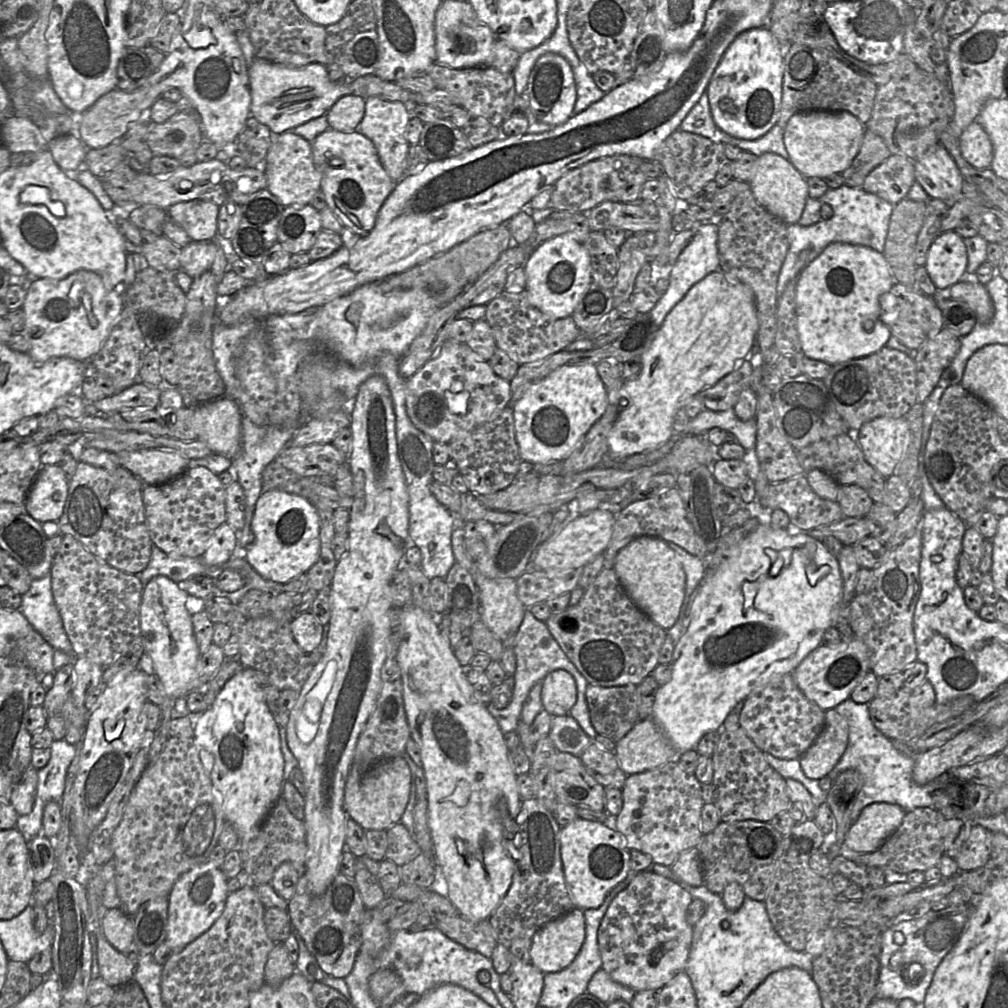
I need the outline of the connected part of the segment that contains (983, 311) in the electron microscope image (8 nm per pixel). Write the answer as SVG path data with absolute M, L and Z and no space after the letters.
M960 281L950 288L951 299L965 302L974 312L979 323L989 323L995 308L986 286L978 282Z

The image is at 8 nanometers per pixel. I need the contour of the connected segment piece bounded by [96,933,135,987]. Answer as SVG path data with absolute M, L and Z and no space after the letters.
M104 933L97 934L96 938L101 978L113 987L131 981L135 966L127 955L116 950L106 939Z

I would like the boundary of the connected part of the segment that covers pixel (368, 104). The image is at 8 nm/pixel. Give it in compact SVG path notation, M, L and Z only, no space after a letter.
M377 97L365 99L365 114L357 131L374 143L384 169L395 182L404 176L406 158L410 147L406 139L406 129L411 118L414 117L411 116L410 107L402 102L386 101Z

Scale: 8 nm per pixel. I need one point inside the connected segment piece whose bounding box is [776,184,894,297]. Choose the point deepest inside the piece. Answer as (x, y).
(859, 217)

